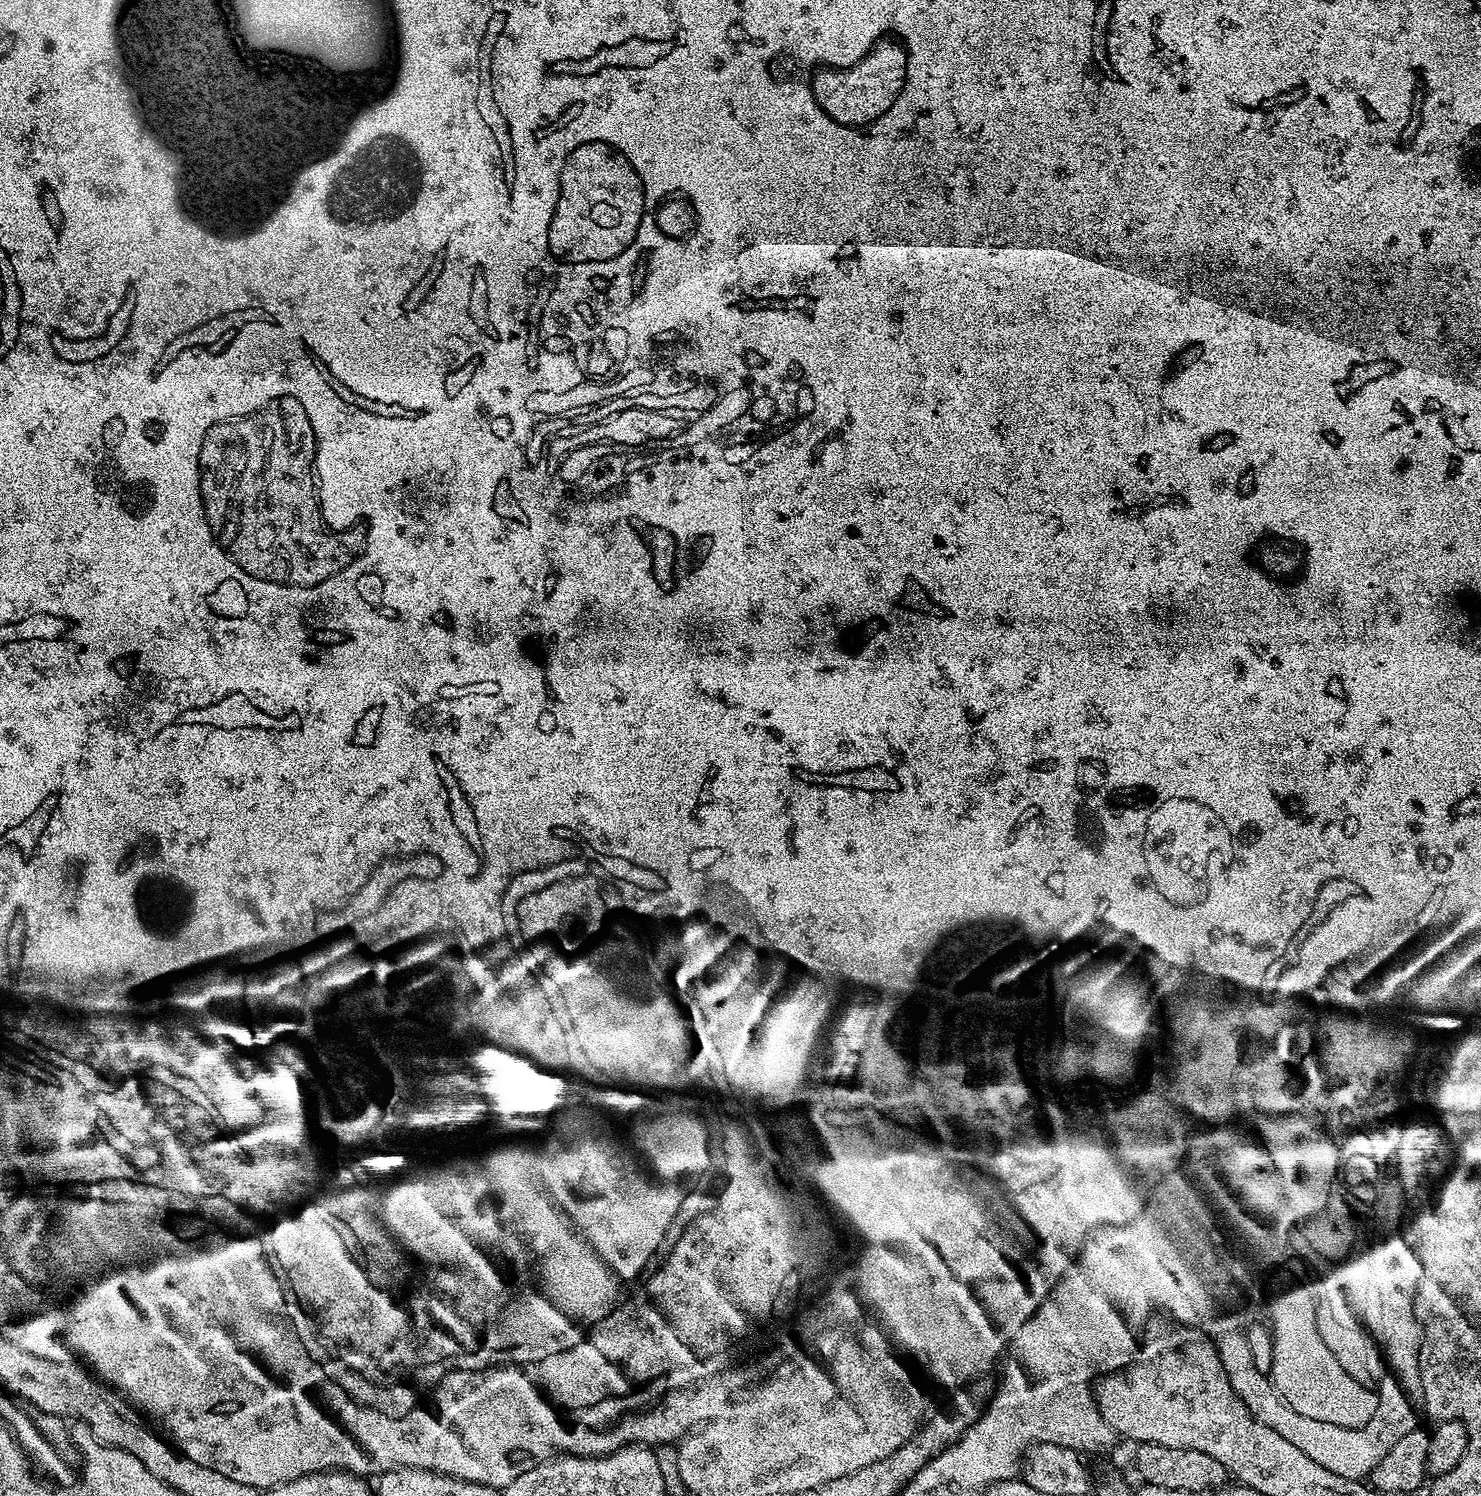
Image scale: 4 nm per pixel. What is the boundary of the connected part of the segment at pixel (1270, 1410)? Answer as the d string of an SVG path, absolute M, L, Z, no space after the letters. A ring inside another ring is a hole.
M1226 1356L1226 1360L1222 1360L1222 1366L1230 1378L1230 1386L1234 1386L1238 1398L1242 1398L1246 1402L1250 1414L1254 1414L1254 1418L1258 1418L1258 1422L1270 1426L1270 1430L1278 1430L1278 1434L1282 1434L1282 1438L1286 1438L1286 1442L1298 1446L1298 1450L1302 1450L1302 1454L1306 1454L1306 1458L1314 1458L1314 1462L1318 1462L1318 1466L1326 1466L1326 1470L1334 1470L1334 1474L1342 1474L1342 1478L1364 1480L1376 1469L1376 1464L1382 1462L1382 1458L1390 1450L1390 1446L1394 1446L1394 1442L1398 1442L1398 1438L1402 1438L1402 1434L1406 1434L1418 1426L1415 1406L1408 1401L1407 1394L1391 1378L1388 1378L1379 1385L1379 1404L1377 1412L1374 1414L1376 1420L1370 1419L1368 1432L1362 1432L1359 1428L1336 1432L1336 1436L1332 1436L1332 1432L1320 1432L1320 1422L1316 1422L1312 1418L1296 1416L1294 1412L1288 1411L1288 1408L1281 1407L1279 1400L1276 1400L1276 1397L1272 1395L1271 1388L1268 1388L1264 1379L1260 1378L1260 1373L1254 1369L1253 1363L1248 1360L1248 1356L1244 1356L1244 1358L1246 1360L1230 1362L1230 1358Z

